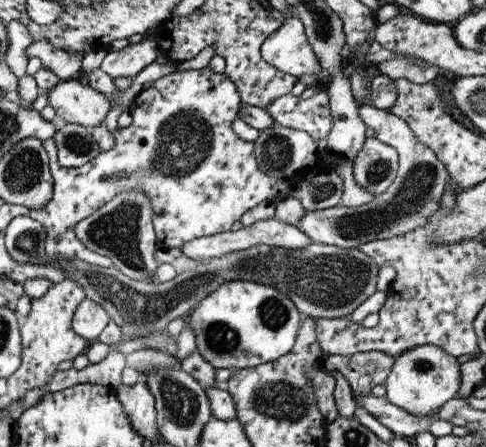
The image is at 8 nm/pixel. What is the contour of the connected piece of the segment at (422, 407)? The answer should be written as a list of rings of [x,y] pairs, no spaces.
[[[430,344],[417,345],[393,358],[393,366],[383,382],[386,391],[384,399],[390,405],[404,409],[404,413],[410,413],[412,417],[420,419],[430,417],[430,414],[438,411],[438,407],[442,407],[457,395],[461,363],[439,347]]]

